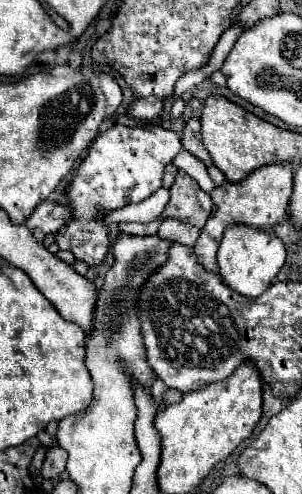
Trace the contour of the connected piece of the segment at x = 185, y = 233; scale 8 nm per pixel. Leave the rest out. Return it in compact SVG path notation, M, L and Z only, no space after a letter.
M169 219L169 221L165 221L165 225L161 225L159 235L165 237L165 239L171 239L175 243L183 243L187 247L193 247L197 237L199 237L199 229L191 229L185 223L181 223L181 221Z

